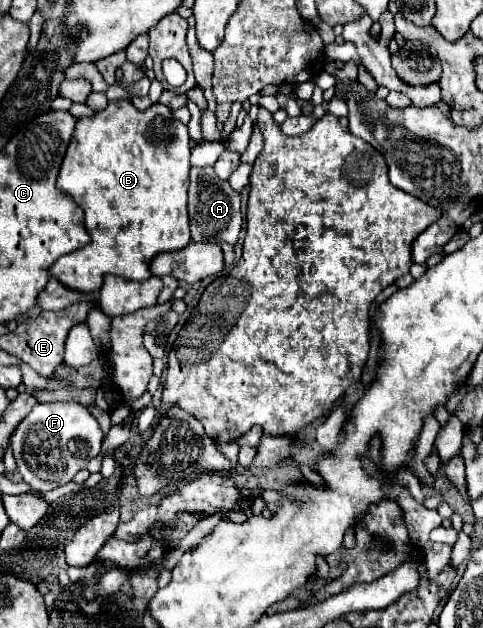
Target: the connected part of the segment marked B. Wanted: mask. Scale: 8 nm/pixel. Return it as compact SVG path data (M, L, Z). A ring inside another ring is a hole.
M130 99L110 101L108 107L92 117L78 117L70 147L66 149L60 173L58 189L74 199L86 215L86 229L90 235L90 245L60 257L52 267L50 275L64 283L68 289L82 293L96 293L102 287L102 275L114 273L128 279L148 279L148 263L168 251L180 251L190 243L190 227L186 213L186 191L188 191L188 171L190 171L190 151L192 139L188 127L174 119L172 109L154 103L146 111L138 111Z

